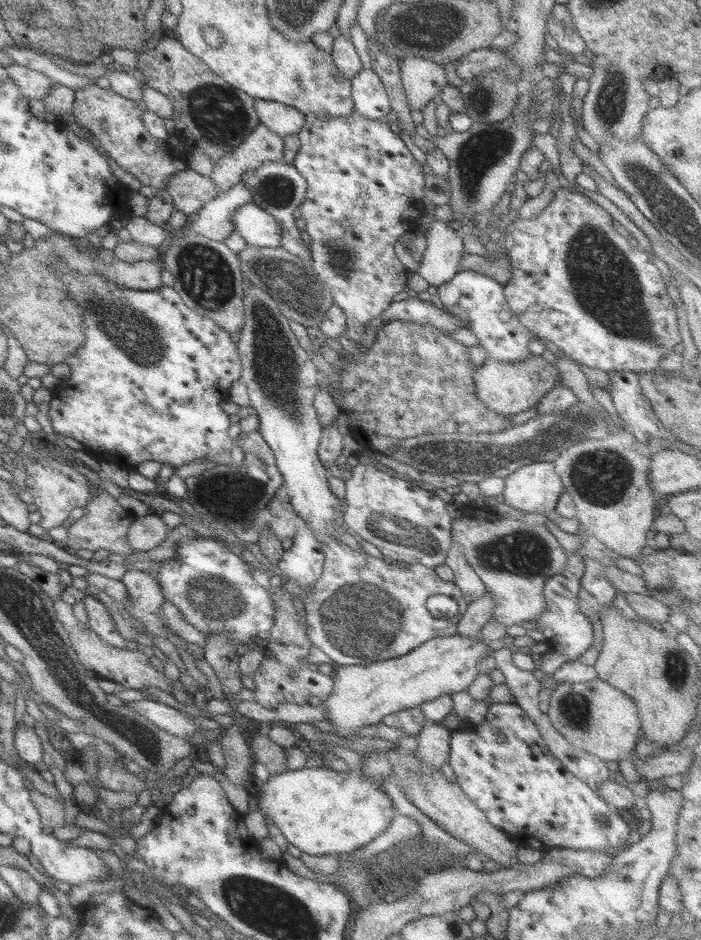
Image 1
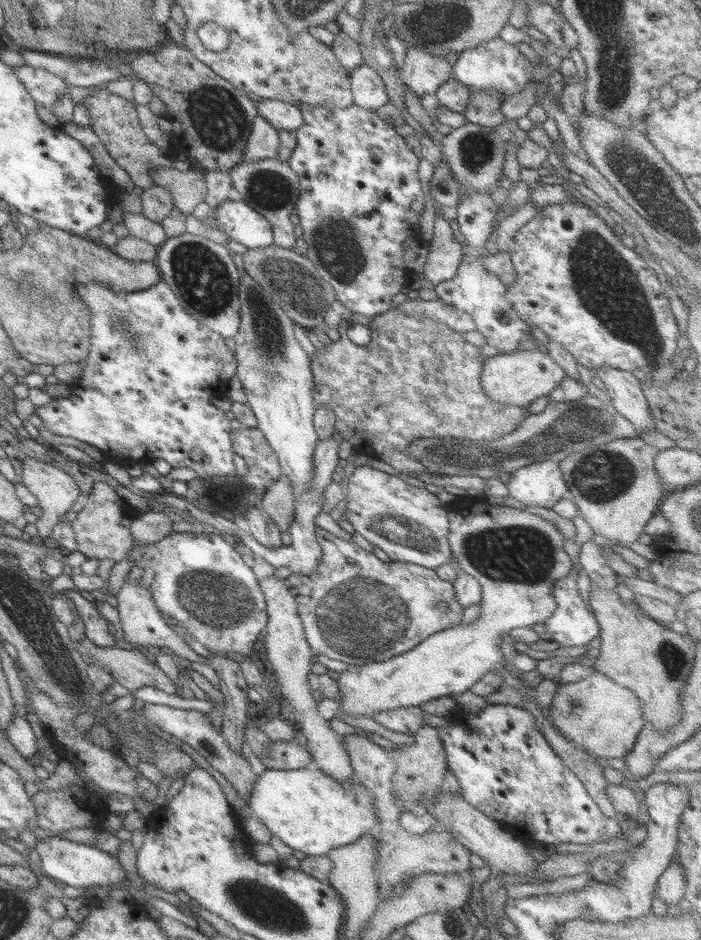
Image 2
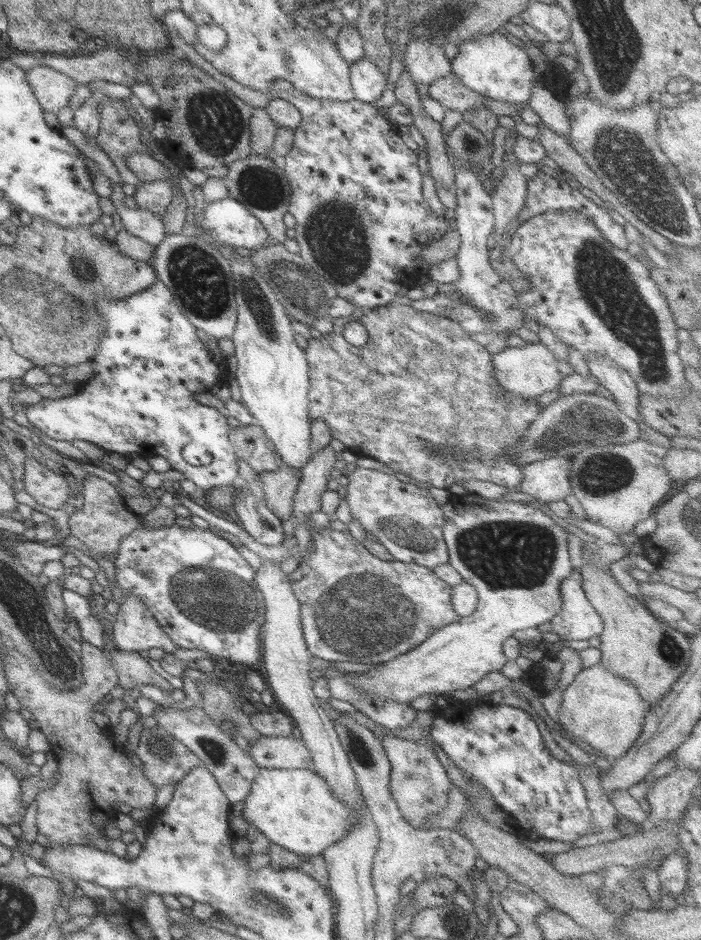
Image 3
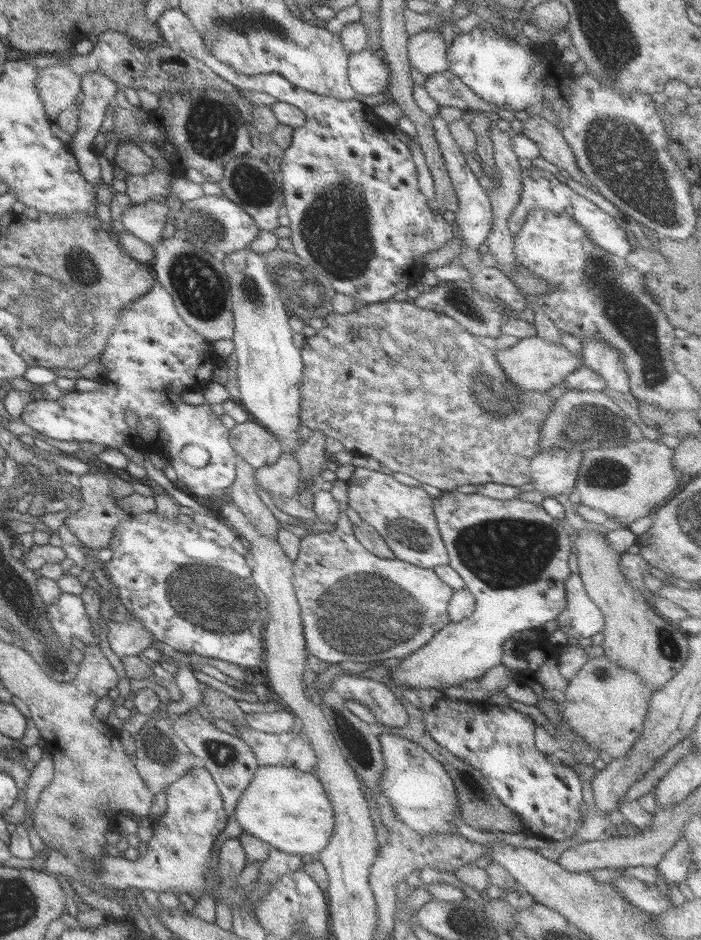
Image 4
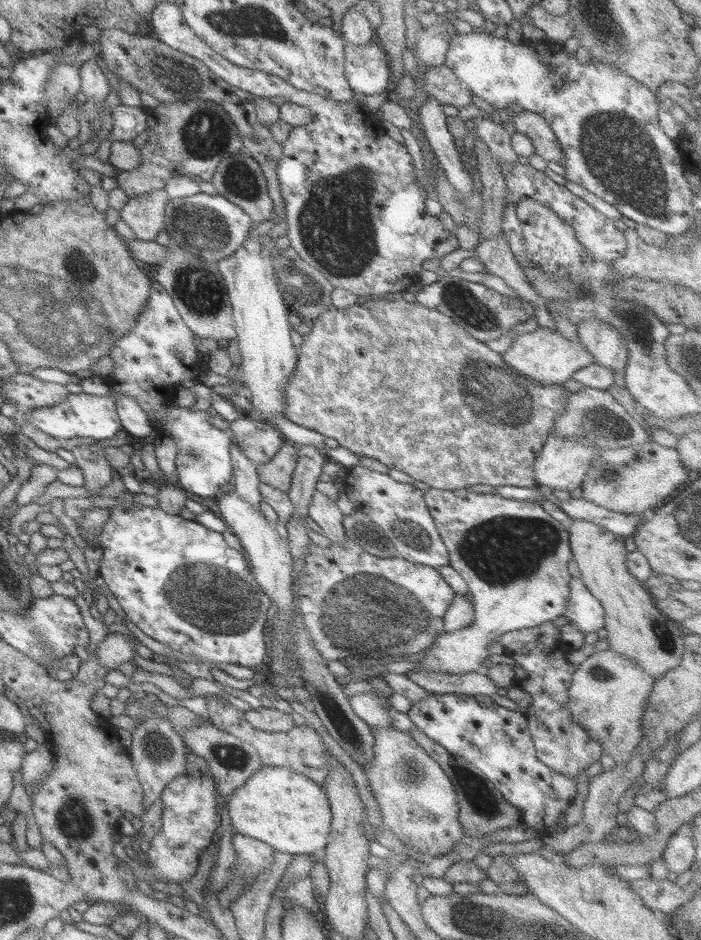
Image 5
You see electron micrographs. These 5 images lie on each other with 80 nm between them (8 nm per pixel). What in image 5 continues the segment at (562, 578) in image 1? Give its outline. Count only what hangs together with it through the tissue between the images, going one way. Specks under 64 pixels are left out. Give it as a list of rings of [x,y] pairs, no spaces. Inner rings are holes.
[[[571,577],[568,582],[568,599],[563,616],[568,618],[568,624],[575,626],[581,634],[597,632],[604,623],[603,608],[589,594],[589,590],[577,577]]]

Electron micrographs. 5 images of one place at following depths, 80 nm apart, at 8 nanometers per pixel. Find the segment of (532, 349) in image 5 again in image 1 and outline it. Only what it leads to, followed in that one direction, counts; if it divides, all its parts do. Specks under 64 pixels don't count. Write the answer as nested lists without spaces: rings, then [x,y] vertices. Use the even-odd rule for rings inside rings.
[[[532,355],[519,362],[494,362],[485,358],[473,373],[475,398],[487,409],[500,416],[511,417],[529,407],[555,386],[558,371],[540,356]]]

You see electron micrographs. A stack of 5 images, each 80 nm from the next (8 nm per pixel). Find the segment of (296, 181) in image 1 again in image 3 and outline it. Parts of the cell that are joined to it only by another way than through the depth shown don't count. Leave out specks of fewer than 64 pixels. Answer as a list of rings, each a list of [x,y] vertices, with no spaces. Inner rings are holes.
[[[250,155],[236,160],[228,166],[228,171],[223,177],[223,182],[228,190],[228,196],[233,197],[242,204],[257,220],[275,244],[282,244],[286,239],[283,214],[287,212],[290,197],[290,186],[284,177],[281,166],[277,166],[267,156]]]

